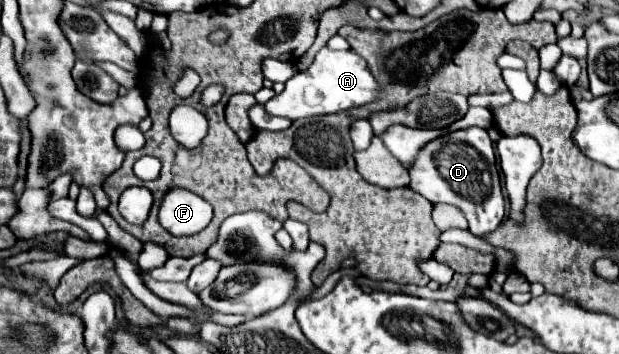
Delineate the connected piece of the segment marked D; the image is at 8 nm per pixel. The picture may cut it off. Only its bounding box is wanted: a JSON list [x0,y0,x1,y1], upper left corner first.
[409,127,505,237]

